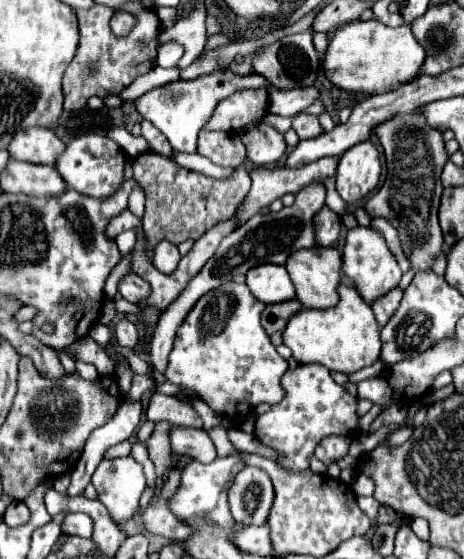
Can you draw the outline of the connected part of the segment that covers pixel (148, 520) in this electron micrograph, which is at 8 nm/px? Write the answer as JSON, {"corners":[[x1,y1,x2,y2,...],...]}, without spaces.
{"corners":[[173,467,169,471,167,483,161,489,161,495,155,501,147,503,145,507,137,507,135,519,129,519,129,523,119,525,119,529,125,535,151,533,151,535,161,535,161,537,169,539,171,543,183,543,183,541,187,541,187,537,191,537,195,533,195,527,175,519,175,515,171,515,171,511,169,511,169,499,171,499,171,495,175,495,175,491,179,487,181,471,183,469]]}

